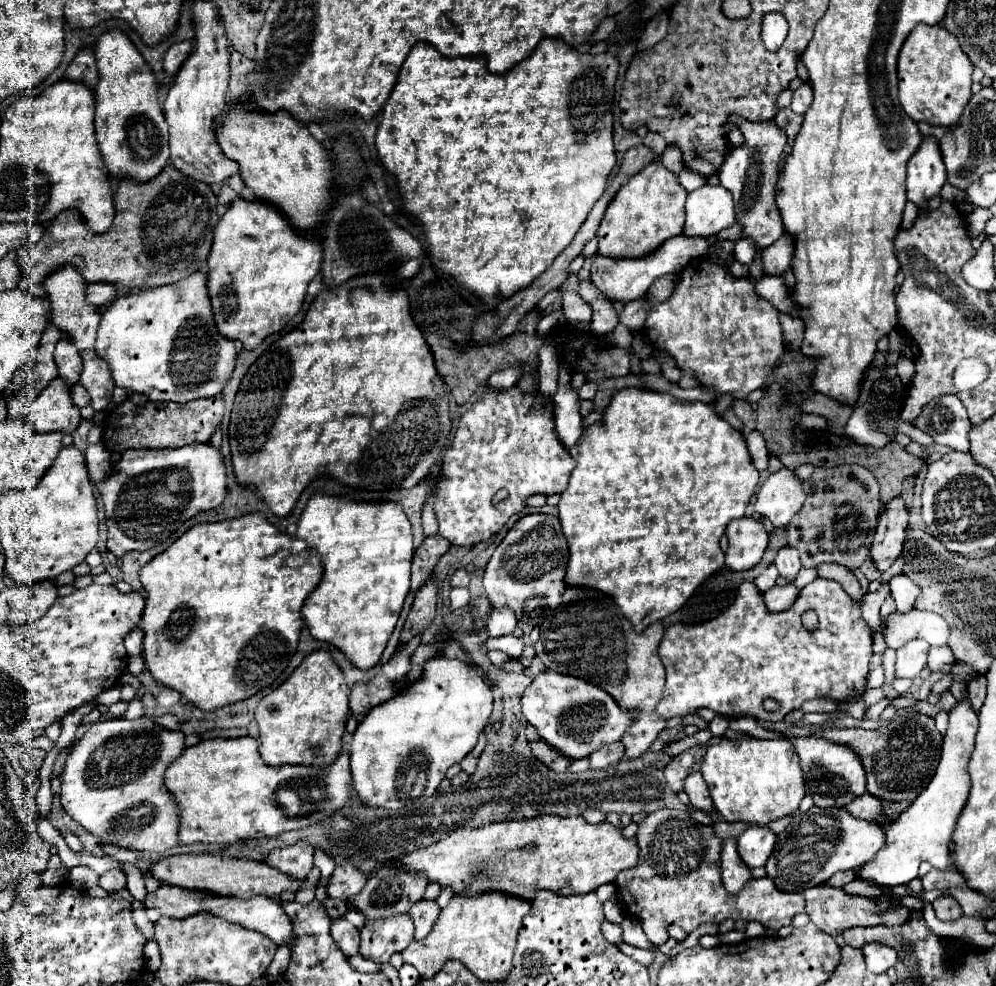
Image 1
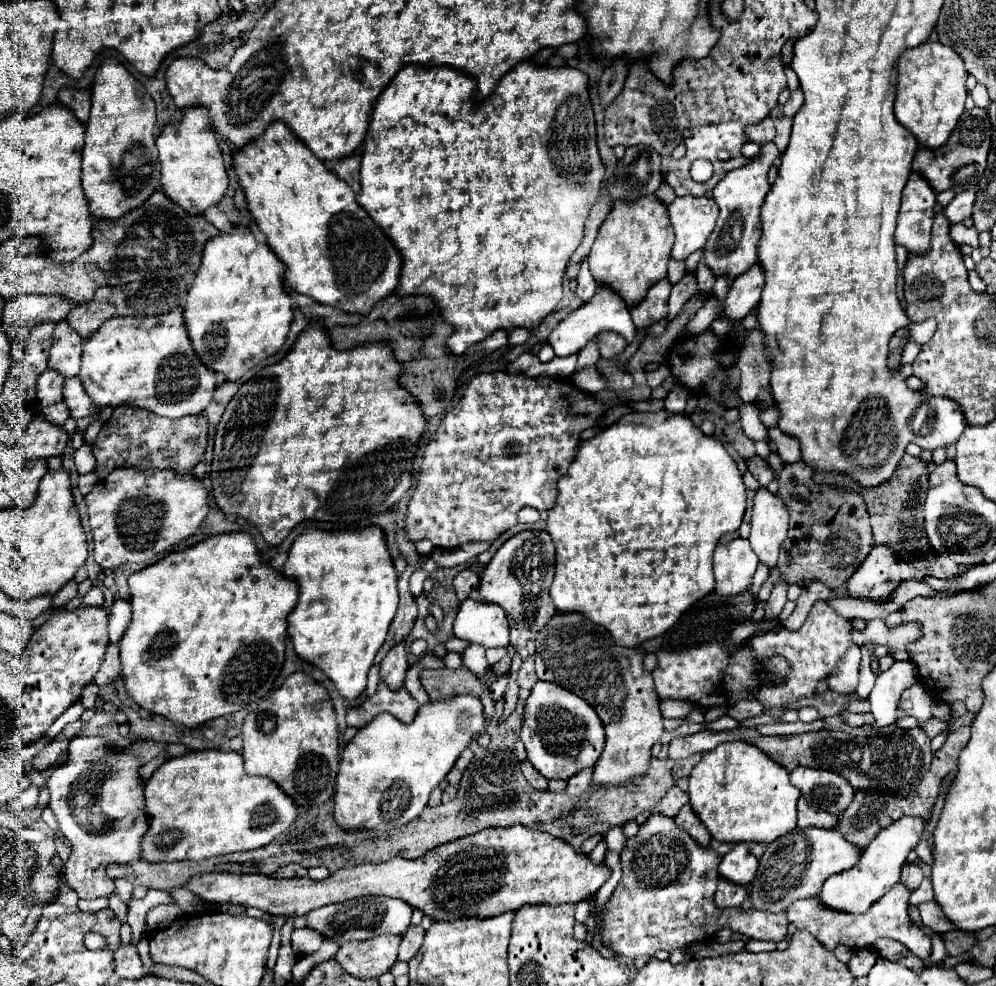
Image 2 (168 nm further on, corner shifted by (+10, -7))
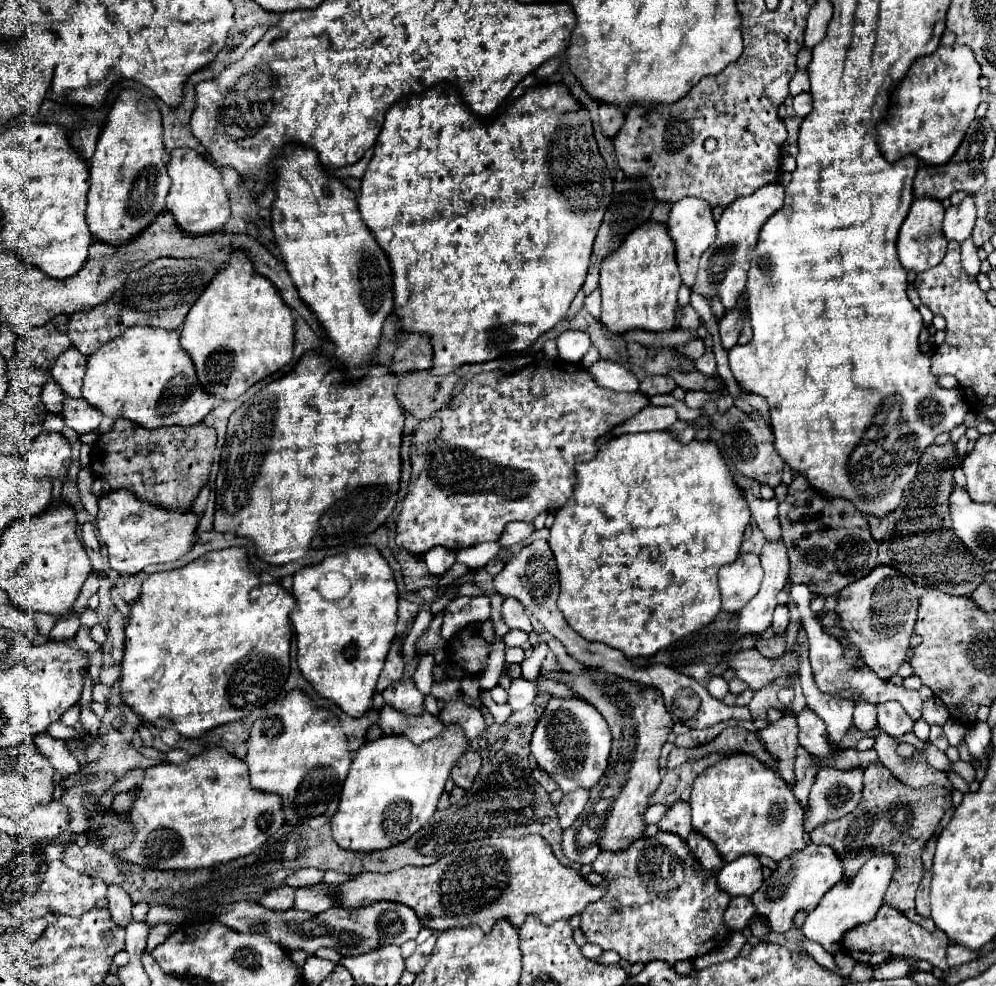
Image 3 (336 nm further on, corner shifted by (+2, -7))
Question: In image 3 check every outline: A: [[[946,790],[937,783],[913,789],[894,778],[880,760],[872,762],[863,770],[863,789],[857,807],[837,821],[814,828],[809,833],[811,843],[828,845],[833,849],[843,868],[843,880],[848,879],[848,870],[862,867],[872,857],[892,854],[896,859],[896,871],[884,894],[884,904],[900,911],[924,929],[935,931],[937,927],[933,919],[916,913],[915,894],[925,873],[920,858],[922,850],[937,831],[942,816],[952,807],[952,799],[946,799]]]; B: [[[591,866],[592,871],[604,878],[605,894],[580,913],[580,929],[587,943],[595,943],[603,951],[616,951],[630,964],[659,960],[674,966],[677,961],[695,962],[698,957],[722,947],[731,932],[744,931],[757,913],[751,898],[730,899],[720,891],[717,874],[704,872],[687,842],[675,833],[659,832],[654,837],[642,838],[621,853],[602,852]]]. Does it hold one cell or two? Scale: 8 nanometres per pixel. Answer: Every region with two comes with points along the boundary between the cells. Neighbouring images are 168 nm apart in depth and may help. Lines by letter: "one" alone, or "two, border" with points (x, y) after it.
A: one
B: two, border (730, 899), (722, 916), (723, 922), (730, 932)

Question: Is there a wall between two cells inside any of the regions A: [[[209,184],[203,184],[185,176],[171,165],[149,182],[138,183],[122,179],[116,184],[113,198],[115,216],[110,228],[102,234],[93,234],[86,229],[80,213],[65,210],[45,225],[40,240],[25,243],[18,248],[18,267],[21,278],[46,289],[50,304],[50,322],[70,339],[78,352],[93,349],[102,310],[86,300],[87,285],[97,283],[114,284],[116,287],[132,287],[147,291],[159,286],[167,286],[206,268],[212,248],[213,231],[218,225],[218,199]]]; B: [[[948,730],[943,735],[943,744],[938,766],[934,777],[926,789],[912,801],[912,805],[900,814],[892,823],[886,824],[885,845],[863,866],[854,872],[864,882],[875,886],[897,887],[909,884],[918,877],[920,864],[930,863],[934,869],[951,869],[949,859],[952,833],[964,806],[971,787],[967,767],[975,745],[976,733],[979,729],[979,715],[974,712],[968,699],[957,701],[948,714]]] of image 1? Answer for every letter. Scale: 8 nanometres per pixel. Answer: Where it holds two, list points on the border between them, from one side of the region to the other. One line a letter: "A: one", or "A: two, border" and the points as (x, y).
A: two, border (41, 284), (50, 273), (66, 264), (72, 265), (87, 284)
B: one

